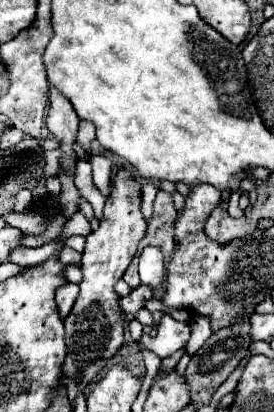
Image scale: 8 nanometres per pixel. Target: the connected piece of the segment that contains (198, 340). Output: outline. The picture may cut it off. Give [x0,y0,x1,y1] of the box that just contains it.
[185,315,213,355]

